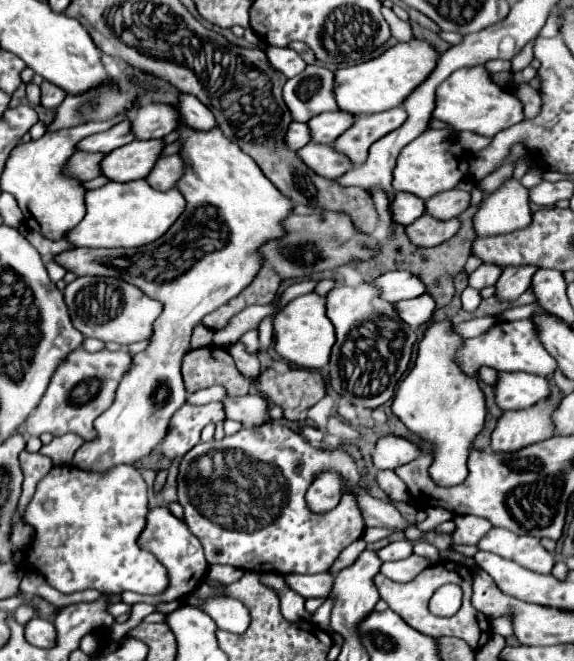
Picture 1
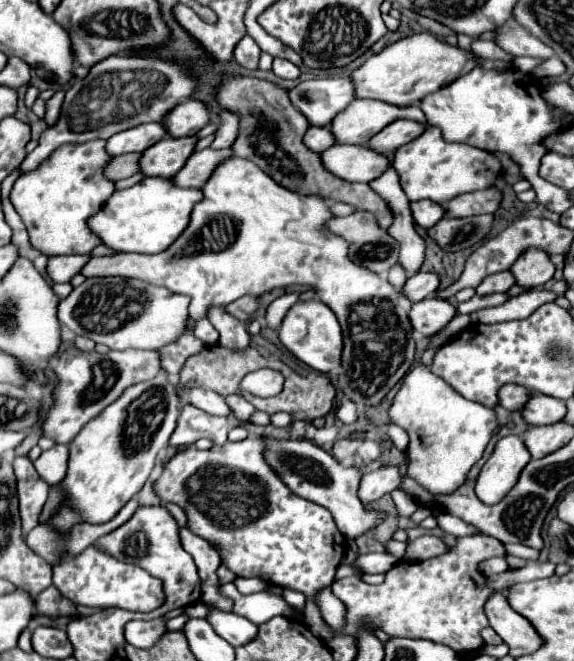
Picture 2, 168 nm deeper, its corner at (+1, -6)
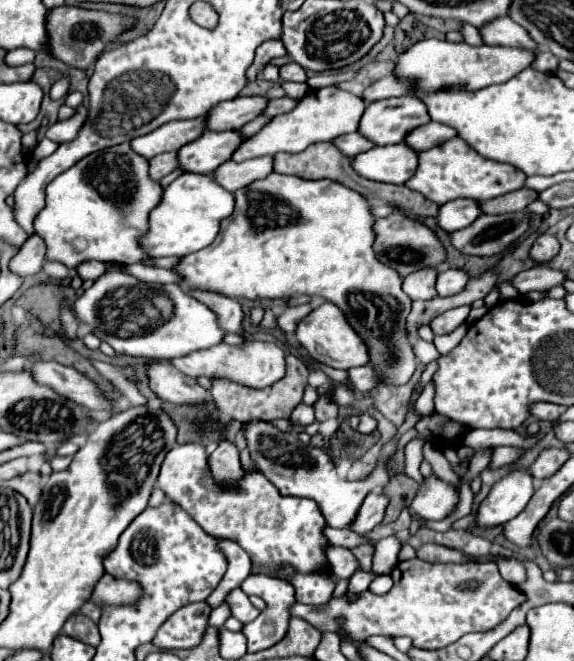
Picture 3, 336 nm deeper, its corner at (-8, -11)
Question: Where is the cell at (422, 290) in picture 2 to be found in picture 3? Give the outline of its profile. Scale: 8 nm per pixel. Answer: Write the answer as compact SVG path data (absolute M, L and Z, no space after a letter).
M445 269L439 273L437 277L437 295L439 297L449 297L449 295L455 295L459 293L465 285L467 285L469 277L465 271L459 271L459 269Z

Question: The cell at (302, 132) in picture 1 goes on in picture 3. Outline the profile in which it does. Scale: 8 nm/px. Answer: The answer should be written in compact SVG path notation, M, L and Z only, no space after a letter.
M361 133L341 135L341 137L333 139L331 143L333 143L333 145L335 145L343 155L349 155L349 157L359 155L359 153L363 153L363 151L367 151L367 149L371 149L371 147L373 147L373 143L371 143L371 141L367 141Z

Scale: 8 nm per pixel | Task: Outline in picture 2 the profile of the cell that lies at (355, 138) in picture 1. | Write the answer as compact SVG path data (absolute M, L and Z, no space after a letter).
M396 120L388 124L388 128L384 128L382 134L376 134L374 138L370 138L368 146L372 146L372 150L382 150L386 154L412 142L424 130L426 130L426 124L420 124L414 120Z

